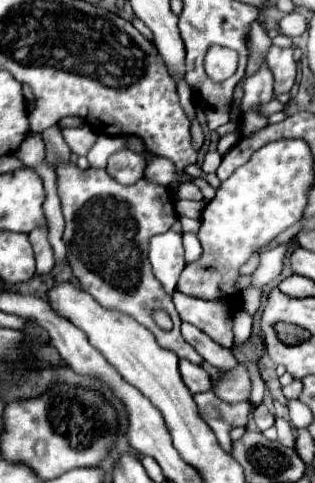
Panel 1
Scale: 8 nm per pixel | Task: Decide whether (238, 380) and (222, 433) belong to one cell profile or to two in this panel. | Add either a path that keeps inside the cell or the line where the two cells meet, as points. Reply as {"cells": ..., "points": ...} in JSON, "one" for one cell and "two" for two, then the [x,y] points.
{"cells":"two","points":[[213,390],[221,399],[223,399],[223,401],[228,401],[229,403],[249,401]]}

